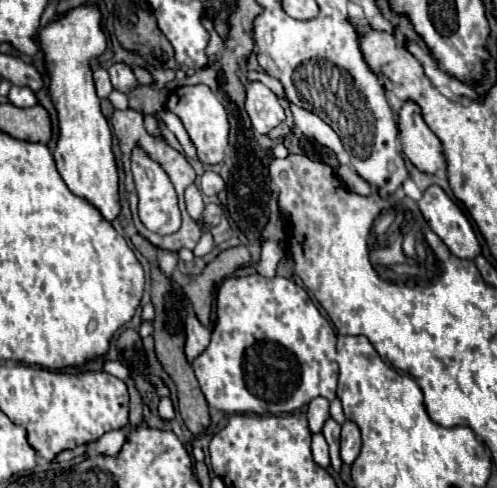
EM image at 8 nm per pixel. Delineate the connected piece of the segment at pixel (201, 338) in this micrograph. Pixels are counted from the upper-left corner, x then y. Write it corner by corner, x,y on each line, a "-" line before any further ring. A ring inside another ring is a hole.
189,313
189,317
187,317
187,325
185,325
185,331
187,331
185,353
187,353
187,359
193,361
193,359
195,359
197,355
201,355
201,353
205,351
205,347
209,345
211,331
199,323
199,319
197,319
195,313

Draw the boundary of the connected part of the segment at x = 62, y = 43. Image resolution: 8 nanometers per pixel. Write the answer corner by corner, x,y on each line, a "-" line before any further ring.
97,5
69,9
59,19
49,21
39,39
49,75
47,89
59,121
59,137
53,149
57,169
75,195
89,199
107,221
113,221
119,215
117,165
111,149
111,129
99,109
91,71
91,61
107,49
107,37
101,31
101,11

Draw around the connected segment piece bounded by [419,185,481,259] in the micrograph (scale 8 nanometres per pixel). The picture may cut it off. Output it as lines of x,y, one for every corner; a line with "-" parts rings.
431,185
423,191
419,209
433,233
441,237
441,241
453,255
461,259
475,259
481,253
469,219
439,185

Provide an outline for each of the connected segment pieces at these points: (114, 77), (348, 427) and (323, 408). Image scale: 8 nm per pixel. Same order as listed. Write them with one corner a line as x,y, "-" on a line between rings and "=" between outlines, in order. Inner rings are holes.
115,63
109,67
109,75
111,75
111,83
117,91
125,91
129,93
133,87
137,87
137,79
131,71
129,65
125,63
=
345,421
343,423
343,433
341,433
341,459
343,463
351,465
355,461
355,457
361,451
361,433
357,423
353,421
=
315,397
311,403
309,403
309,411
307,411
307,417
309,417
309,427
313,433
319,433
323,423
329,419
329,401
325,397

